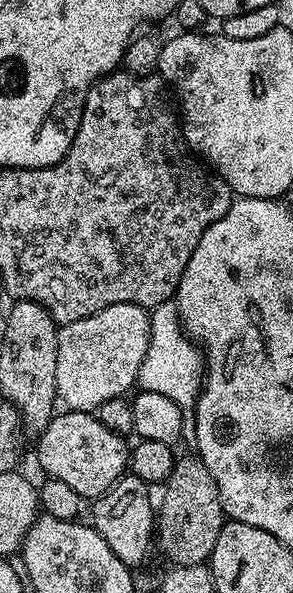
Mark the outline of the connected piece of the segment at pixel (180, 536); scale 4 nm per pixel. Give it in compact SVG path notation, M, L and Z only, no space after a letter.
M181 454L176 460L170 477L162 485L164 496L158 499L158 547L164 550L169 564L178 567L198 567L212 557L214 541L222 533L226 522L224 506L210 477L210 469L195 454Z

